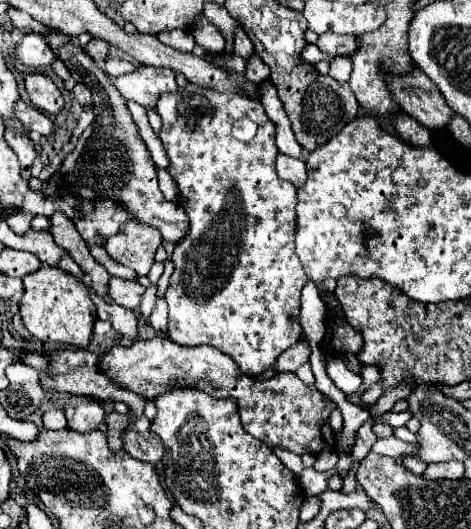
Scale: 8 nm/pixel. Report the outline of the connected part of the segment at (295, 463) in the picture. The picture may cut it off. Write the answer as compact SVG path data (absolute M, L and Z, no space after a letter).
M273 450L275 454L279 454L279 458L281 458L281 462L297 476L297 478L301 478L301 472L303 472L303 462L301 462L301 456L295 456L295 454L289 454L287 450Z

